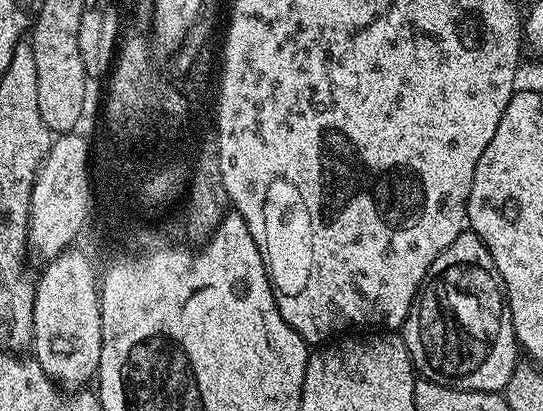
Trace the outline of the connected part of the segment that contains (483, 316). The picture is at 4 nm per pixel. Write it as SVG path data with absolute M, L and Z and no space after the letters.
M464 230L429 266L419 295L403 323L401 335L407 343L416 373L422 379L474 392L502 393L506 389L517 363L511 310L507 307L507 291L497 270L497 262L493 262L489 250L474 232Z

